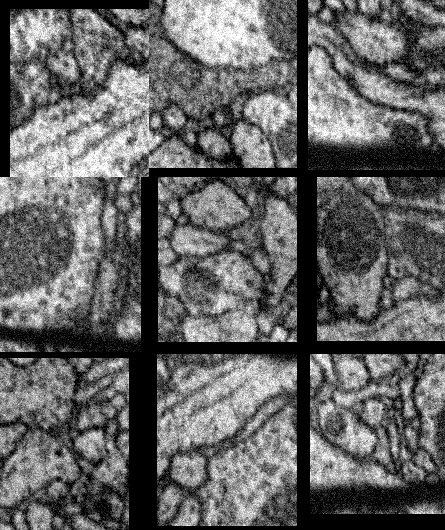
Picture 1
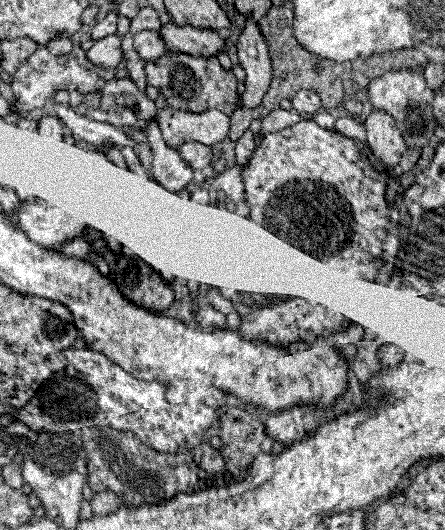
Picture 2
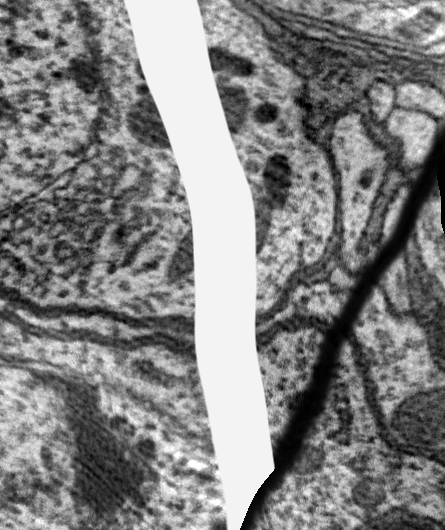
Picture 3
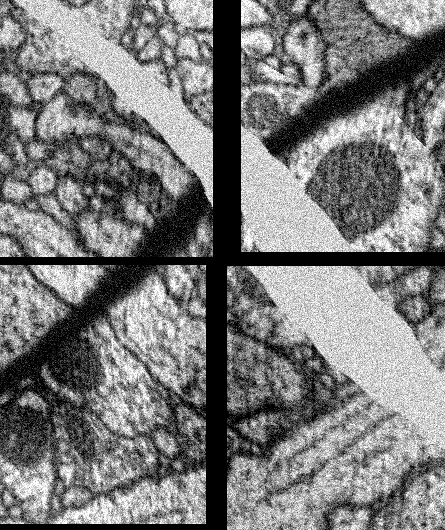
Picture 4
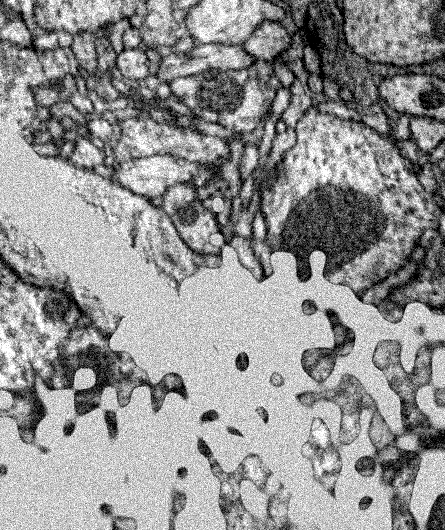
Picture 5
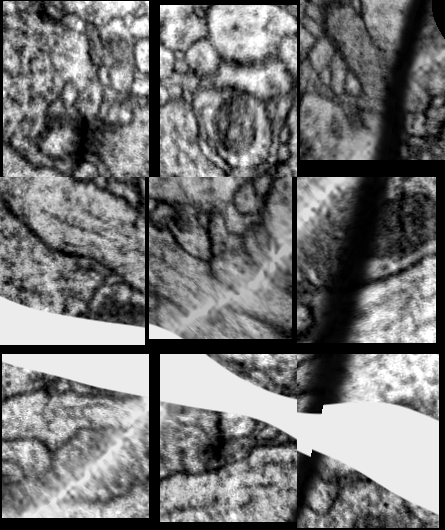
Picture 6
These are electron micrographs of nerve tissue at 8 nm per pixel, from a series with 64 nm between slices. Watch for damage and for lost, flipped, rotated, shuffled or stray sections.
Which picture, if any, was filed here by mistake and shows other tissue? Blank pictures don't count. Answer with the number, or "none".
3

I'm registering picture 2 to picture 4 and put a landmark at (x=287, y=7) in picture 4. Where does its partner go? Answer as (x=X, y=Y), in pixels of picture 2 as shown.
(x=242, y=21)

